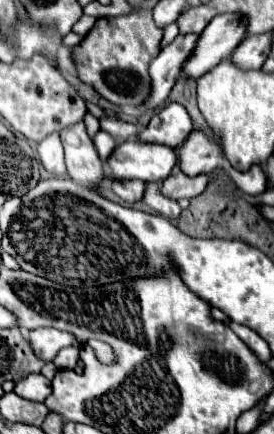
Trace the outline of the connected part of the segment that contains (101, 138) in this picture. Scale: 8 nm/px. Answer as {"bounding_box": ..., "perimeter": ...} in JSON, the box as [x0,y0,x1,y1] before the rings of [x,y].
{"bounding_box":[95,129,115,163],"perimeter":[[[99,129],[97,131],[97,135],[95,135],[95,147],[97,147],[97,153],[101,155],[101,159],[103,159],[103,163],[105,163],[105,159],[109,157],[109,153],[113,151],[113,145],[115,145],[115,139],[107,133],[107,131],[103,131],[103,129]]]}

